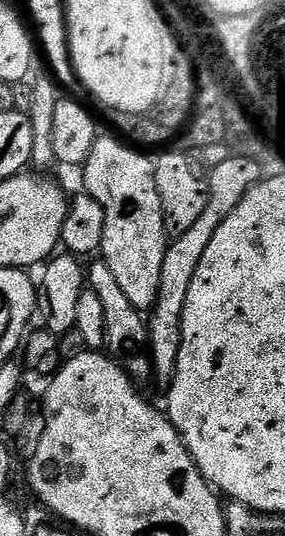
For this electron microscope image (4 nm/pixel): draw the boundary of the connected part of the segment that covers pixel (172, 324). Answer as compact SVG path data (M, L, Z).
M231 153L229 157L216 163L214 171L209 171L210 195L208 204L204 204L204 213L196 219L196 225L189 232L184 232L184 236L173 239L167 245L164 264L160 264L160 292L156 296L154 309L148 314L148 353L150 363L154 365L153 381L158 381L162 392L169 391L176 372L176 360L180 360L184 300L188 300L188 287L192 285L192 276L196 276L196 268L200 265L208 244L212 244L212 236L216 236L216 228L224 224L224 220L234 211L236 204L240 204L246 193L253 186L257 186L264 177L256 160L248 160L244 155L235 153Z

